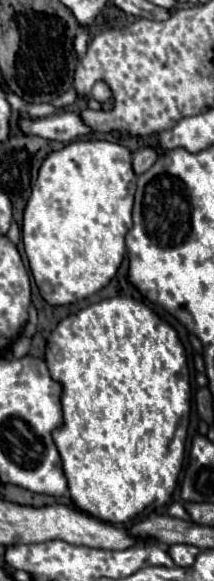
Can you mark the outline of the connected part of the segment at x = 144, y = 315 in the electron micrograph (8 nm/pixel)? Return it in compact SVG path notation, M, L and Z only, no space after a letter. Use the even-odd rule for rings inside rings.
M113 297L65 317L47 339L45 361L55 381L59 373L63 387L63 425L53 431L53 439L75 507L101 521L125 525L147 507L165 505L183 469L191 409L189 371L177 331L141 301Z

